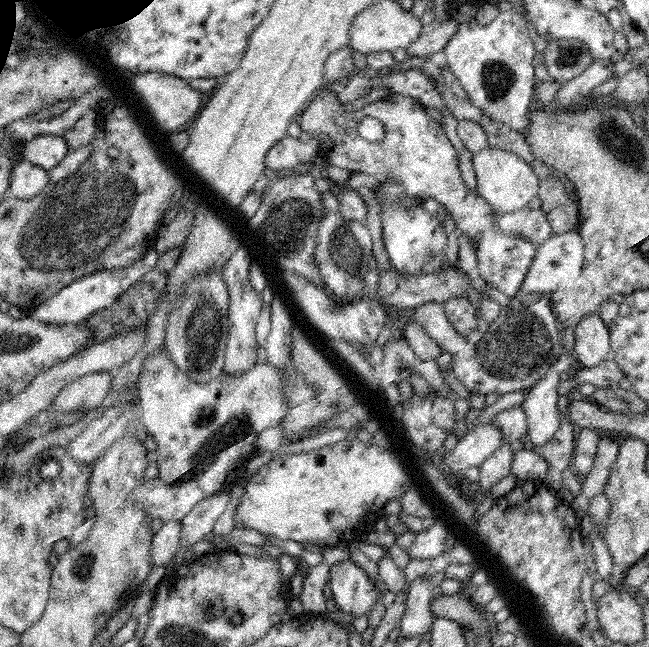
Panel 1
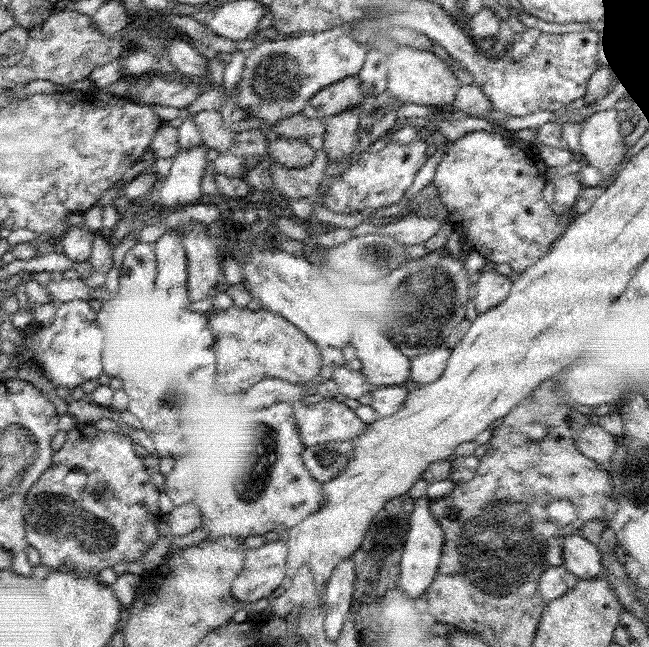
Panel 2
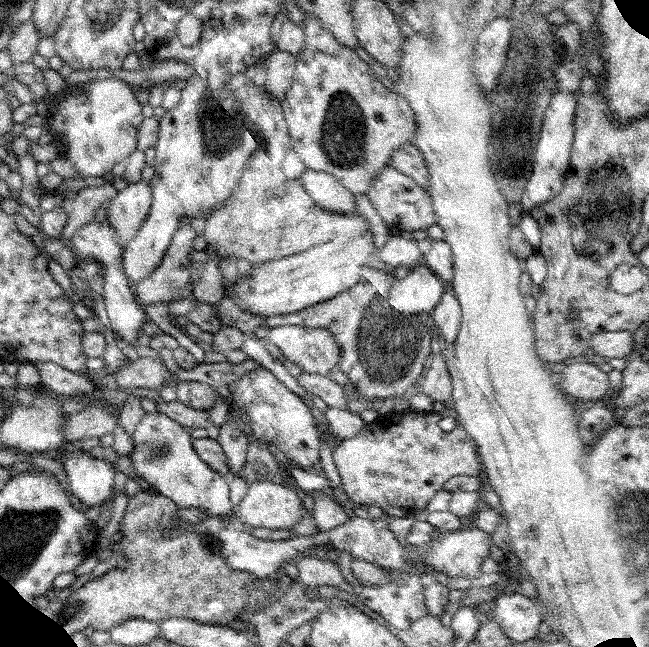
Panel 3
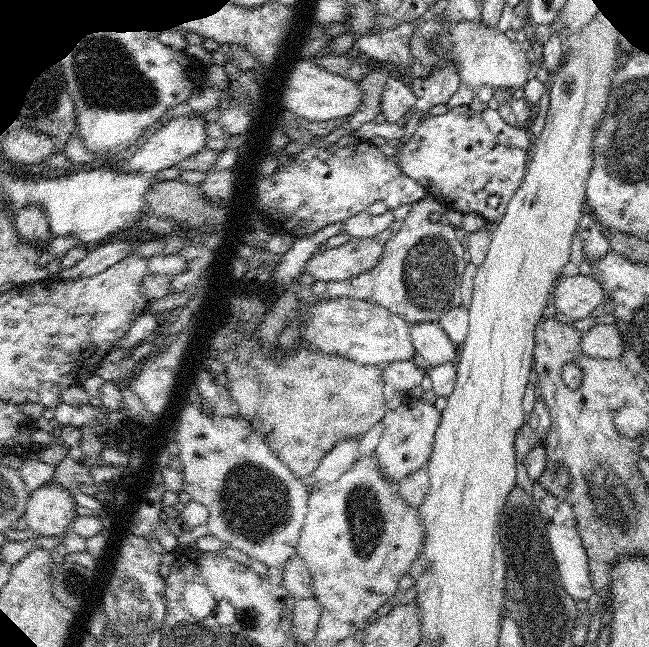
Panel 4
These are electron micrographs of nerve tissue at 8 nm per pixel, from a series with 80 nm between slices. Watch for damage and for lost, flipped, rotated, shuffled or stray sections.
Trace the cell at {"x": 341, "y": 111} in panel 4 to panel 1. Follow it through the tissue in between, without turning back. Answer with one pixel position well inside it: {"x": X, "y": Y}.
{"x": 505, "y": 183}

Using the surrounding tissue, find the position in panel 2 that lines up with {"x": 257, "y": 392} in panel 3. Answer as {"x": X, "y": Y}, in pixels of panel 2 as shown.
{"x": 340, "y": 190}

